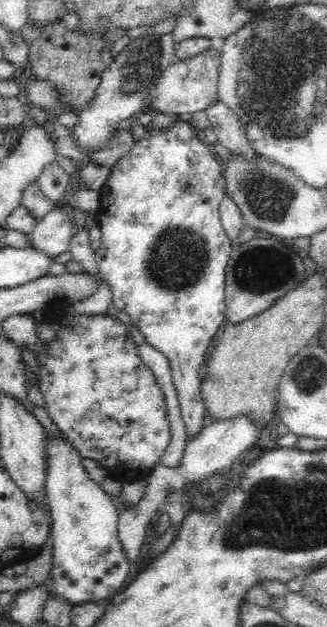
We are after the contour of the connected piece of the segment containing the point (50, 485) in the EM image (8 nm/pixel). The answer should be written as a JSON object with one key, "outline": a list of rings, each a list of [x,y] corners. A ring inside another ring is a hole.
{"outline":[[[56,440],[46,445],[48,460],[48,477],[46,490],[48,513],[50,515],[50,532],[53,546],[53,560],[50,578],[56,589],[55,601],[70,602],[73,606],[82,603],[106,603],[126,583],[130,575],[130,561],[118,538],[119,511],[114,501],[102,487],[91,481],[86,470],[80,464],[80,454],[70,444]]]}

